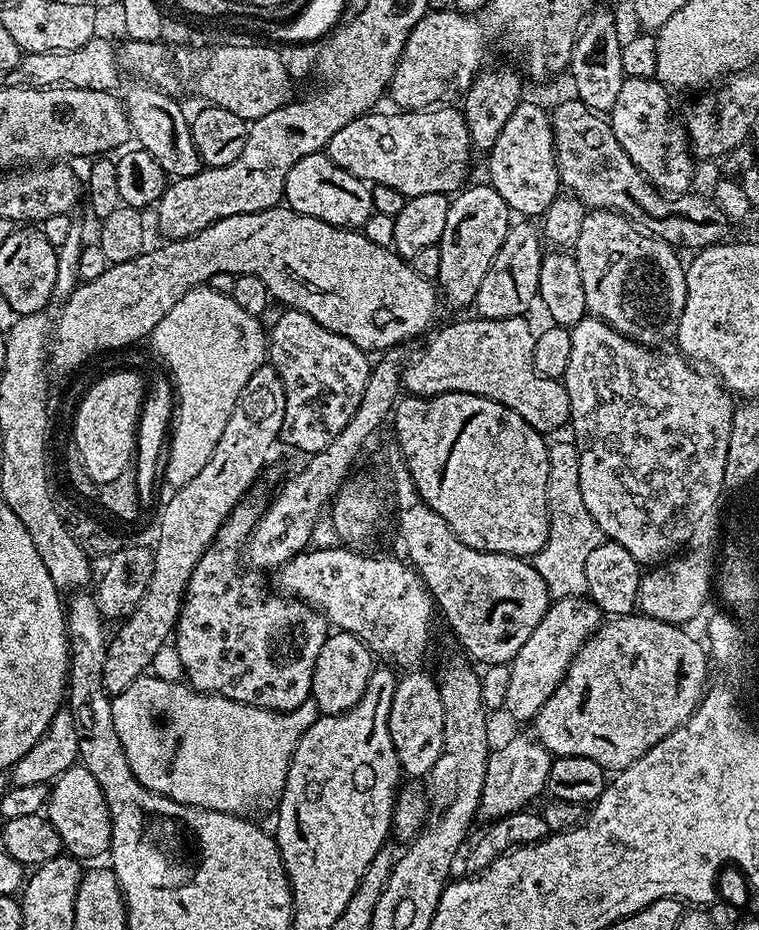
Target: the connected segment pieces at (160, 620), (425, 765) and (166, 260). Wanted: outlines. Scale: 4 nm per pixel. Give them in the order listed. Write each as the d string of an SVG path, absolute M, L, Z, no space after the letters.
M265 362L260 368L247 373L234 402L234 410L230 410L226 430L222 430L222 438L218 438L218 446L214 446L214 454L210 454L206 466L202 466L190 482L179 485L160 512L160 537L154 543L152 580L148 583L148 591L121 623L124 625L116 633L111 633L108 642L102 682L109 696L122 694L126 686L145 675L156 655L163 650L164 643L167 640L169 643L194 566L212 545L226 518L247 497L244 495L259 478L260 471L275 458L285 418L286 390L282 386L282 378L278 378L278 370L271 363Z
M408 670L396 682L394 700L390 707L389 730L394 748L400 759L400 767L412 776L427 777L438 754L442 754L442 698L440 685L420 670Z
M277 206L254 214L234 214L230 218L222 218L198 234L181 240L168 240L161 248L153 252L145 250L130 262L108 264L98 278L77 283L76 289L63 301L61 308L64 309L60 317L54 320L50 333L51 367L55 371L57 368L60 372L75 373L80 368L79 364L86 363L91 356L99 357L139 345L139 340L143 336L144 339L151 337L158 322L162 322L162 318L166 318L166 314L170 314L170 310L174 310L174 306L178 306L188 292L207 285L214 274L235 277L254 274L262 278L273 301L283 304L285 309L310 314L314 322L326 326L326 330L334 334L350 338L354 346L363 348L368 354L383 353L392 350L395 344L404 344L415 336L423 337L433 327L436 300L438 304L437 285L415 272L411 263L399 252L370 242L363 231L330 226L330 222L298 214L293 208Z

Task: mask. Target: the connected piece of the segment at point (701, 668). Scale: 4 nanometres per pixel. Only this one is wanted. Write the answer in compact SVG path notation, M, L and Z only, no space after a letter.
M643 614L609 619L601 623L595 634L576 652L564 679L554 690L534 719L535 739L553 757L581 756L598 762L609 773L629 768L650 746L662 742L682 722L692 717L692 711L704 699L710 656L700 644L678 624L660 621Z

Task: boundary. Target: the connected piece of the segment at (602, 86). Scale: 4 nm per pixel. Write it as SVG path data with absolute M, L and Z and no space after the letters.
M593 11L585 19L580 33L576 35L572 60L567 66L567 71L572 72L572 84L576 87L575 99L590 106L595 112L610 113L626 77L622 64L622 52L622 37L620 38L620 32L616 29L615 18L608 12Z

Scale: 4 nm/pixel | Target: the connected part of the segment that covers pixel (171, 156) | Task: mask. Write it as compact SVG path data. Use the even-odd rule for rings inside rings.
M136 82L136 85L134 85L128 93L123 93L122 99L124 101L124 109L128 111L128 121L132 126L132 135L134 137L135 143L139 145L139 147L145 148L150 154L154 154L154 158L158 162L158 166L162 166L162 170L167 172L169 177L179 178L182 176L189 176L190 174L198 174L200 172L202 165L200 163L200 155L198 154L198 150L194 146L192 126L189 117L187 115L184 117L184 112L182 109L180 109L180 104L178 101L176 101L177 97L175 95L169 94L167 92L161 92L159 88L154 88L147 82Z

